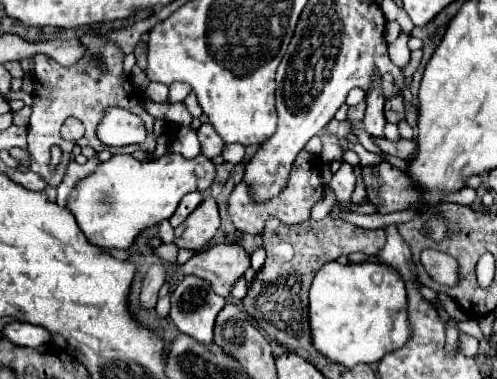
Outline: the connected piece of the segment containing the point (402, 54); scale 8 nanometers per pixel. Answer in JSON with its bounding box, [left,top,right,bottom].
[388,32,410,68]

